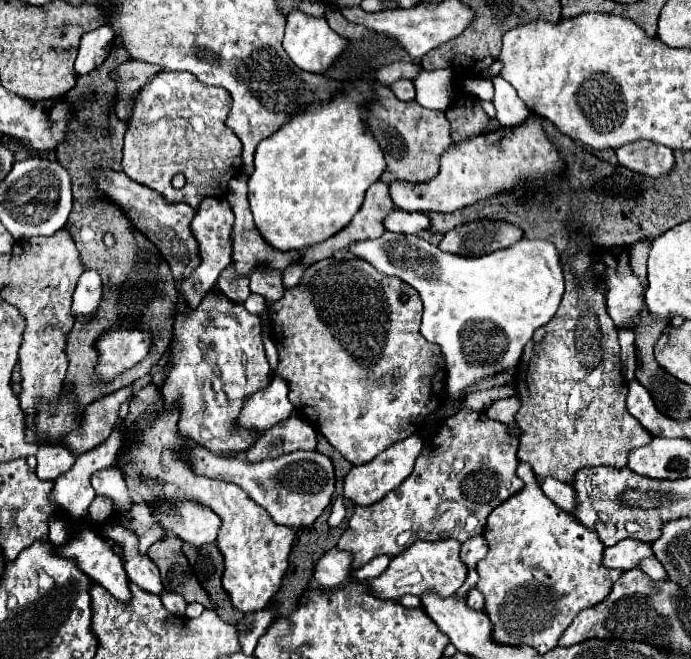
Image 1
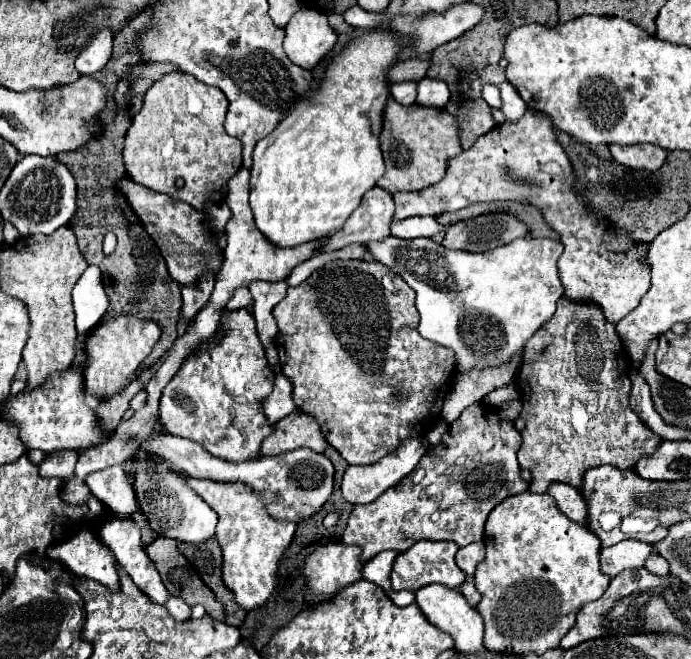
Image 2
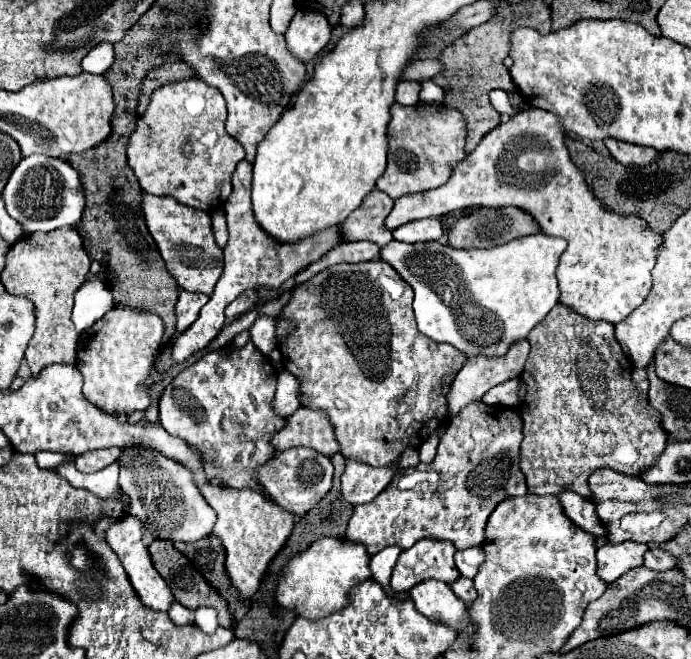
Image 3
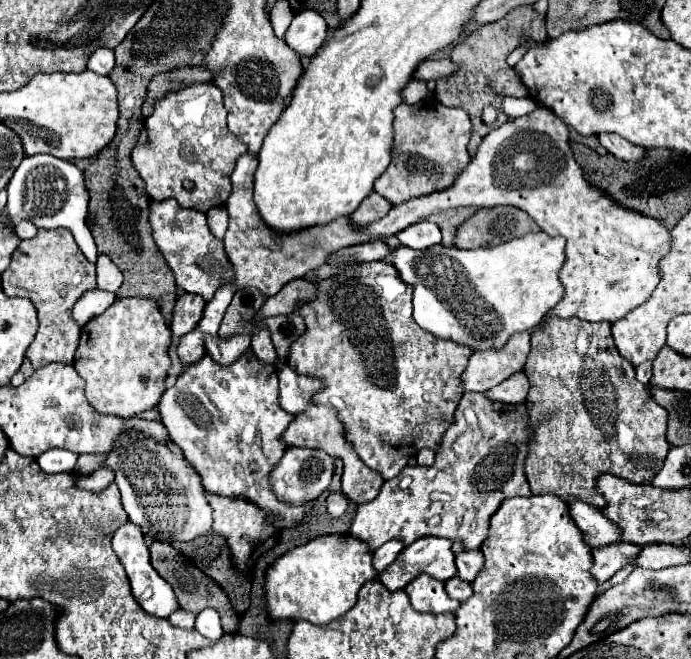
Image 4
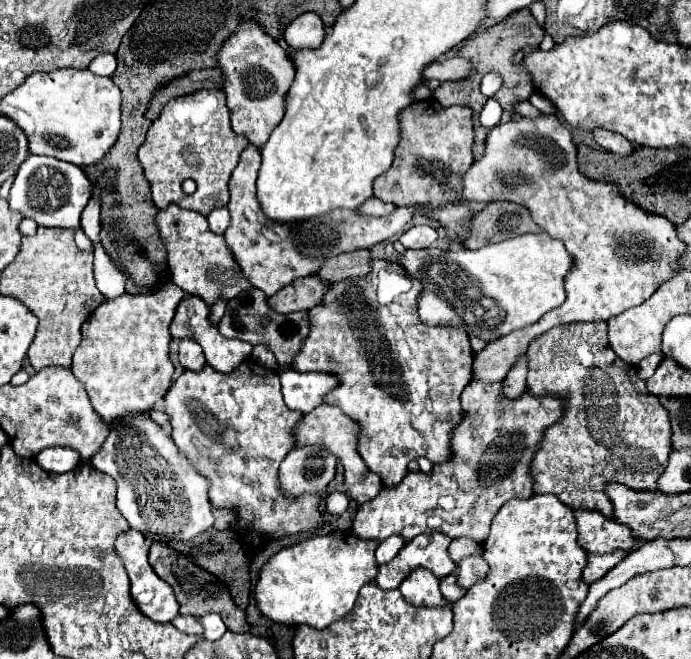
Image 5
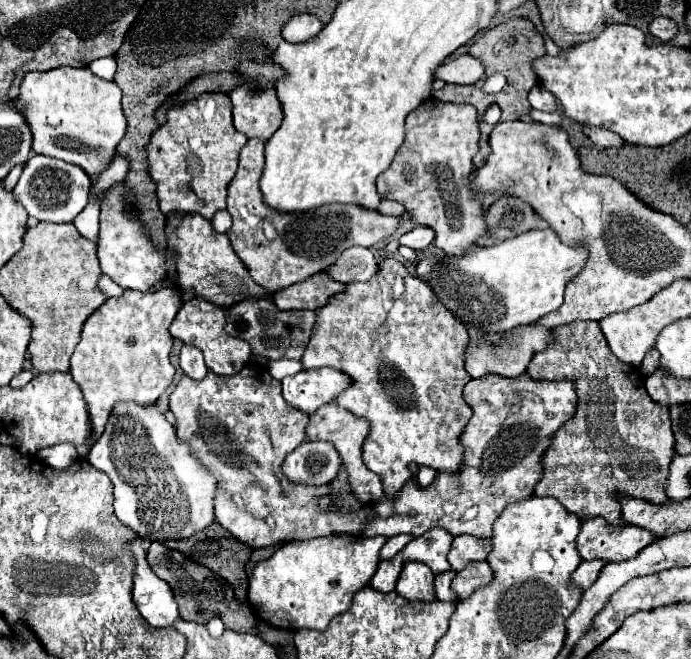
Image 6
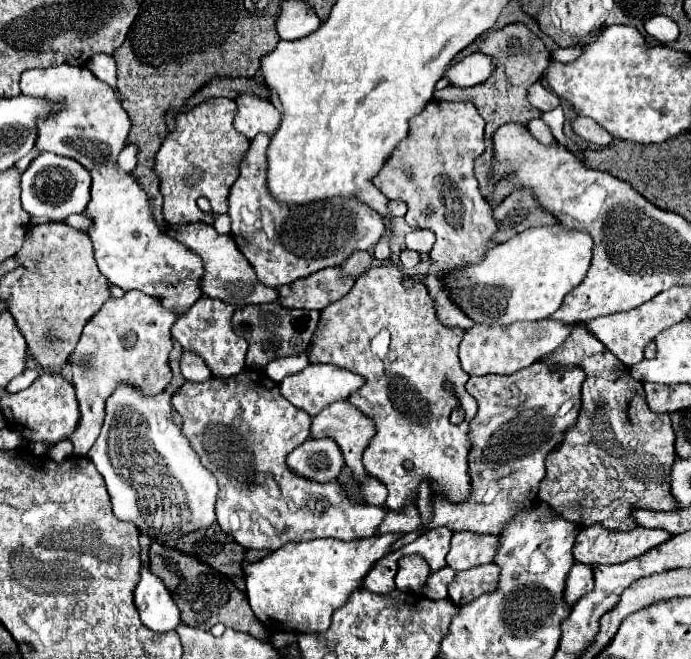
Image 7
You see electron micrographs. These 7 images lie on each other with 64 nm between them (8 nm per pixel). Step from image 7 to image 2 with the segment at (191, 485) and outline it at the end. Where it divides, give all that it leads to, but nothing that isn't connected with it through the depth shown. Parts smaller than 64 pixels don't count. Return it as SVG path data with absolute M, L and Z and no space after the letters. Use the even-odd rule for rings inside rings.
M138 452L134 462L126 468L126 472L132 474L132 486L136 490L136 498L140 500L140 510L148 518L150 526L158 536L168 536L178 542L188 544L200 544L214 536L214 528L218 524L216 512L200 498L196 496L168 466L148 466L144 452Z

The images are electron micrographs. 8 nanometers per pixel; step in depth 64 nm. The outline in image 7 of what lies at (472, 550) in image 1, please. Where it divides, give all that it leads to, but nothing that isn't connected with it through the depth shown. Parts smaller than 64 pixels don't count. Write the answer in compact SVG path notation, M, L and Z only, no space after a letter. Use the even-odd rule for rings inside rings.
M484 564L484 566L476 566L464 572L458 572L456 578L452 580L448 594L450 600L458 606L468 604L472 598L484 594L484 592L492 592L496 590L498 584L498 566L496 564Z

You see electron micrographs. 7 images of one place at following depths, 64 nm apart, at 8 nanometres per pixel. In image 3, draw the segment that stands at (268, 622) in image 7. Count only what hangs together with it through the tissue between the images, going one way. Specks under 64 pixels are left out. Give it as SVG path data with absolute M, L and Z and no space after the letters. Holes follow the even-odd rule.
M322 538L288 562L276 588L276 600L282 608L296 610L298 616L306 616L310 620L328 616L348 604L348 590L352 586L370 578L368 562L370 556L364 544L356 544L346 538Z

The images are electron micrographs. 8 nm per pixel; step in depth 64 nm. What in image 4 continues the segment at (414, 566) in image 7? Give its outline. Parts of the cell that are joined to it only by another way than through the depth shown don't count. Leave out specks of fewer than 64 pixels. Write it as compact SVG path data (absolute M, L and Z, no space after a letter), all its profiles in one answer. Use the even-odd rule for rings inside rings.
M418 576L404 588L408 594L412 608L418 612L434 612L434 614L454 614L456 608L460 608L458 600L452 600L448 592L444 592L444 582L432 578L432 576Z

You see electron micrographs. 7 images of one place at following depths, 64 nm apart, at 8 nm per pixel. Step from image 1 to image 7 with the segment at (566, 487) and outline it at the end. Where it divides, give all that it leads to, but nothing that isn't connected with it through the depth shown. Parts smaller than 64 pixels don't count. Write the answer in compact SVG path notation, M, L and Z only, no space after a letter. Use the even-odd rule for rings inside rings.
M592 524L592 526L580 530L576 544L574 544L574 558L582 564L620 564L634 556L644 554L646 550L662 544L668 538L670 538L668 532L650 530L650 528L642 528L642 526L636 526L634 530L628 530L628 532L618 532L618 530L608 530L608 528L604 530L602 524Z

